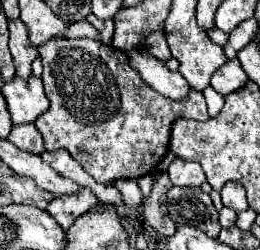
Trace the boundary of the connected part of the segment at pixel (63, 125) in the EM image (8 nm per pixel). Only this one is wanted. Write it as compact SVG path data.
M51 38L37 50L43 60L41 80L45 96L49 98L51 106L35 120L35 126L43 134L45 148L49 152L57 148L69 150L69 154L81 162L85 172L97 182L105 184L121 178L141 178L149 174L167 154L171 124L177 118L202 122L209 119L206 101L201 92L191 89L188 97L180 102L161 96L137 74L137 70L131 68L129 58L113 46L105 46L91 38Z

